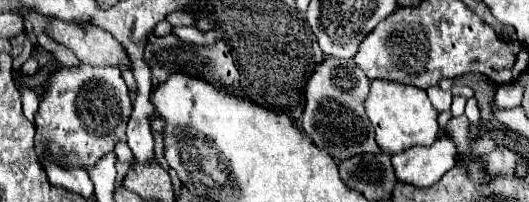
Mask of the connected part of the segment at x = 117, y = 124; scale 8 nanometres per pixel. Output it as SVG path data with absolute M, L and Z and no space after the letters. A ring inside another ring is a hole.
M79 63L77 67L67 67L67 65L61 65L59 69L55 69L49 79L45 81L43 85L43 93L41 93L41 101L39 101L39 111L35 115L35 127L37 127L37 139L35 139L35 153L37 153L37 159L43 163L43 159L47 157L53 157L55 163L61 167L61 169L91 169L99 163L99 159L111 151L115 151L115 145L119 141L127 141L127 123L129 123L129 117L131 117L131 111L133 111L133 105L131 105L131 97L129 97L129 89L119 73L117 67L93 67L89 63Z

